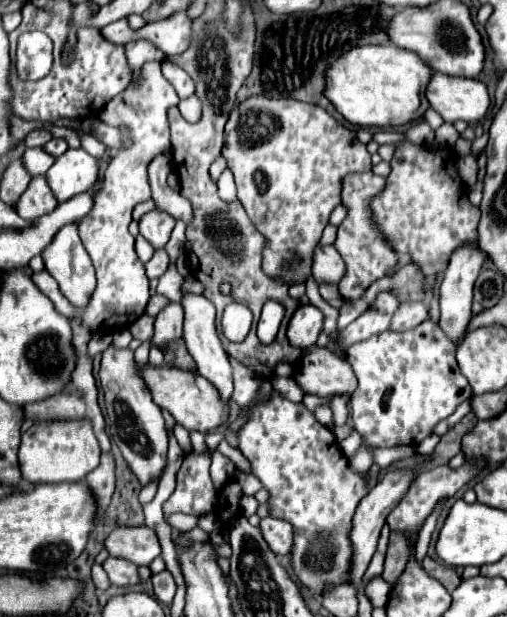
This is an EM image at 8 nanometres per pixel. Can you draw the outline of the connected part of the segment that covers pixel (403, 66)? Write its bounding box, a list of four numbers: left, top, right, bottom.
[326,45,436,127]

